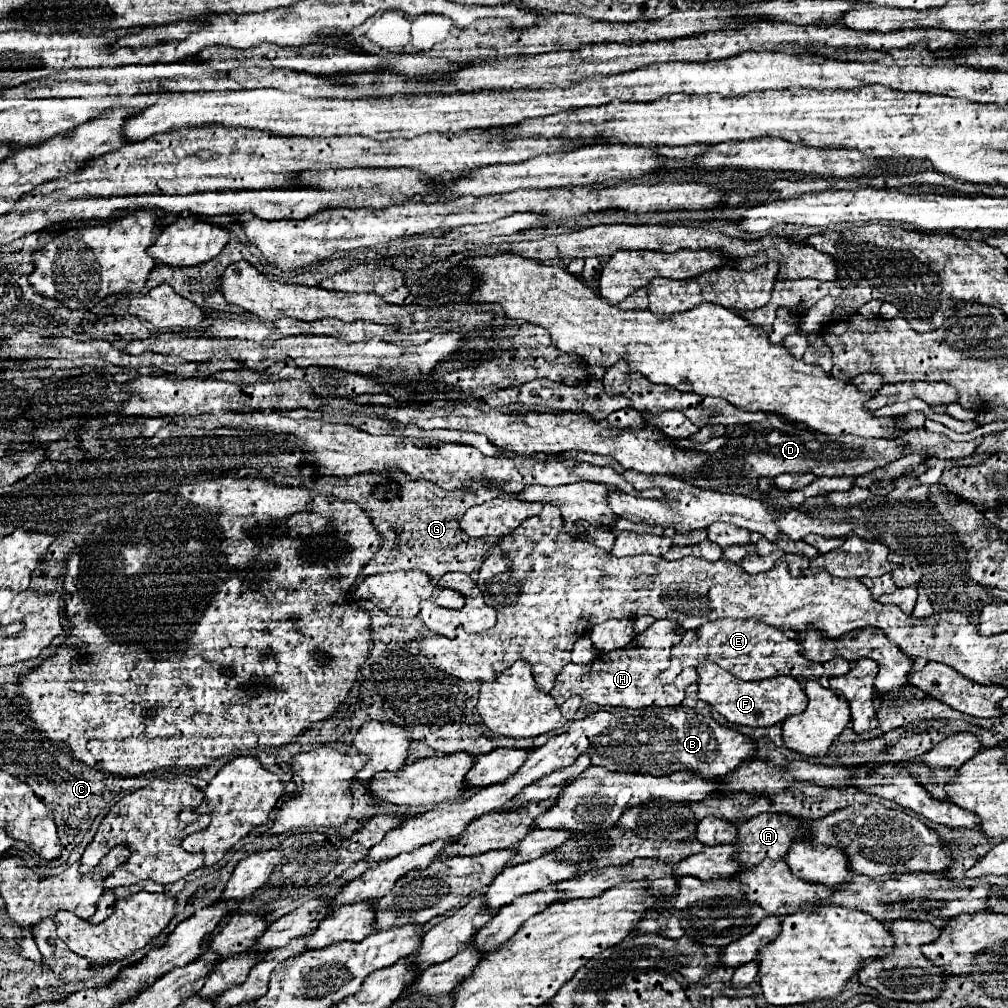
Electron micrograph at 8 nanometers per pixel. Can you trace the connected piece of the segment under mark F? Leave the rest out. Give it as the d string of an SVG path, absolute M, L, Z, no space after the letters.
M714 663L698 665L698 697L712 705L726 721L748 727L772 727L806 709L806 693L794 677L772 677L764 681L740 681Z

